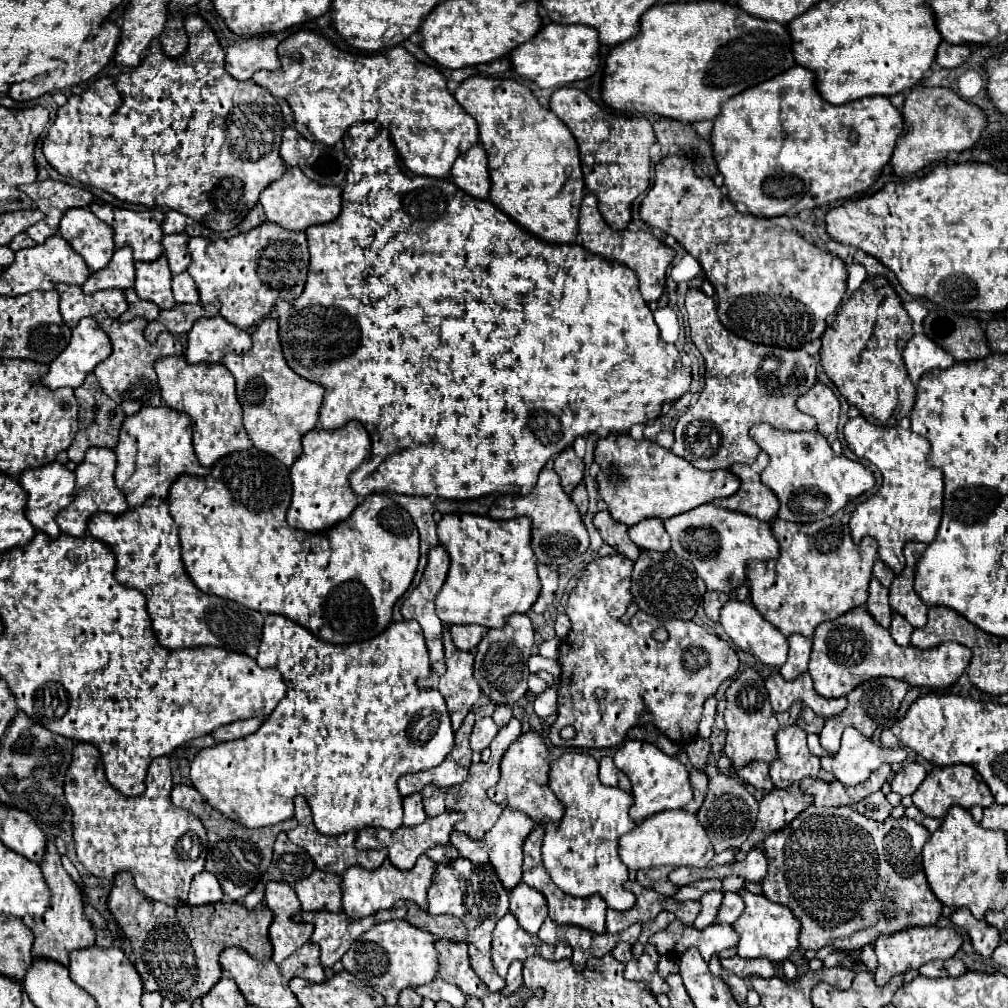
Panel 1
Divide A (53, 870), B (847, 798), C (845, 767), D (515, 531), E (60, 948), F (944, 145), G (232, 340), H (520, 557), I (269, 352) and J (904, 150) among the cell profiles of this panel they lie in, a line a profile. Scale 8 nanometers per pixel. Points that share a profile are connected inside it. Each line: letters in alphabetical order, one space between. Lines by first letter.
A E
B
C
D H
F J
G
I

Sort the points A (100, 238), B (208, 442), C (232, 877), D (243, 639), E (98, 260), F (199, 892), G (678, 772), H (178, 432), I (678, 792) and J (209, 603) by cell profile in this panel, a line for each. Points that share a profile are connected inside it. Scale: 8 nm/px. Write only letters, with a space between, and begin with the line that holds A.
A E
B
C
D J
F
G I
H

